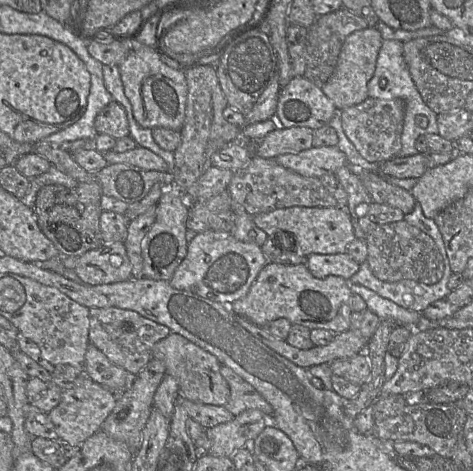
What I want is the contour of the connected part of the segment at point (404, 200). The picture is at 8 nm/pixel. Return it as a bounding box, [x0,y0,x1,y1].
[358,171,416,214]

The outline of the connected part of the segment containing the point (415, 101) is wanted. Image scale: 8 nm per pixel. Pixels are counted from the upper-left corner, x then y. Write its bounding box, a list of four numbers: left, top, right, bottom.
[367,40,438,157]

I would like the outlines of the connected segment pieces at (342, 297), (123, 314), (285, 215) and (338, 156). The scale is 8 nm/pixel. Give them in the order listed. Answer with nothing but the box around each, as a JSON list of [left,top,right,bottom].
[[230,262,351,334],[89,306,171,376],[252,207,356,257],[274,146,348,177]]

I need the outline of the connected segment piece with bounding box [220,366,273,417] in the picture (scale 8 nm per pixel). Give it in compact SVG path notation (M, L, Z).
M226 366L220 367L220 373L227 382L230 395L224 407L234 416L238 416L247 410L260 410L271 417L273 408L256 391L256 389L243 380L233 370Z

